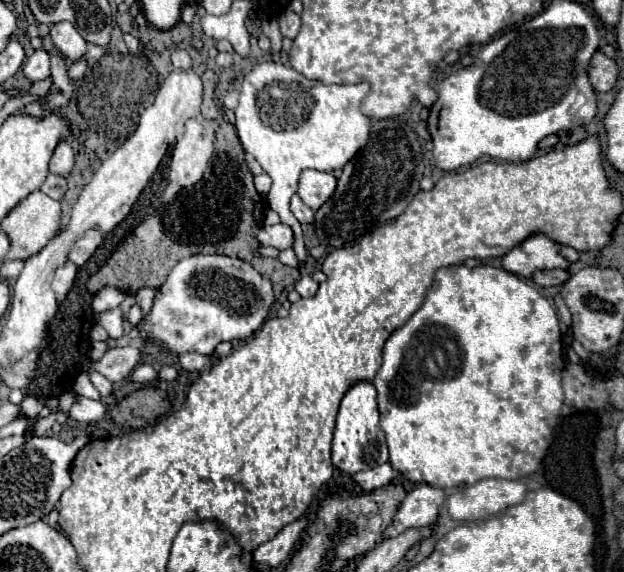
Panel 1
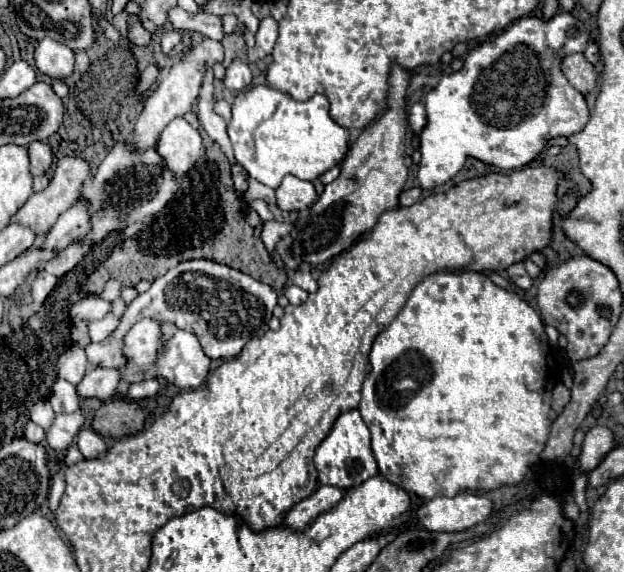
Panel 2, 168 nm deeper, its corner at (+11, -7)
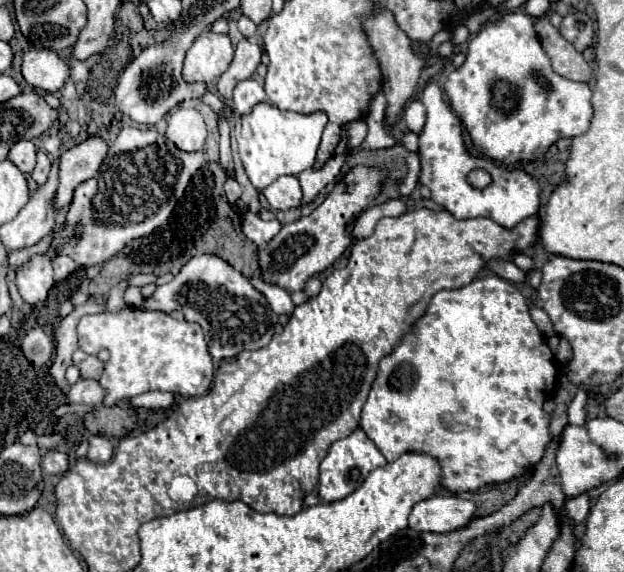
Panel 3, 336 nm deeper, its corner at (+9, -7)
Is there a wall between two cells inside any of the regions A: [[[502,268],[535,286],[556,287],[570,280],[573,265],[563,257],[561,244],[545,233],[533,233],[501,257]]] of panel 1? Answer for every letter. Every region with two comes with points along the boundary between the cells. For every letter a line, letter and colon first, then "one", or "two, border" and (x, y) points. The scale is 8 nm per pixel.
A: two, border (571, 271), (561, 268), (539, 270), (532, 277), (533, 281)

